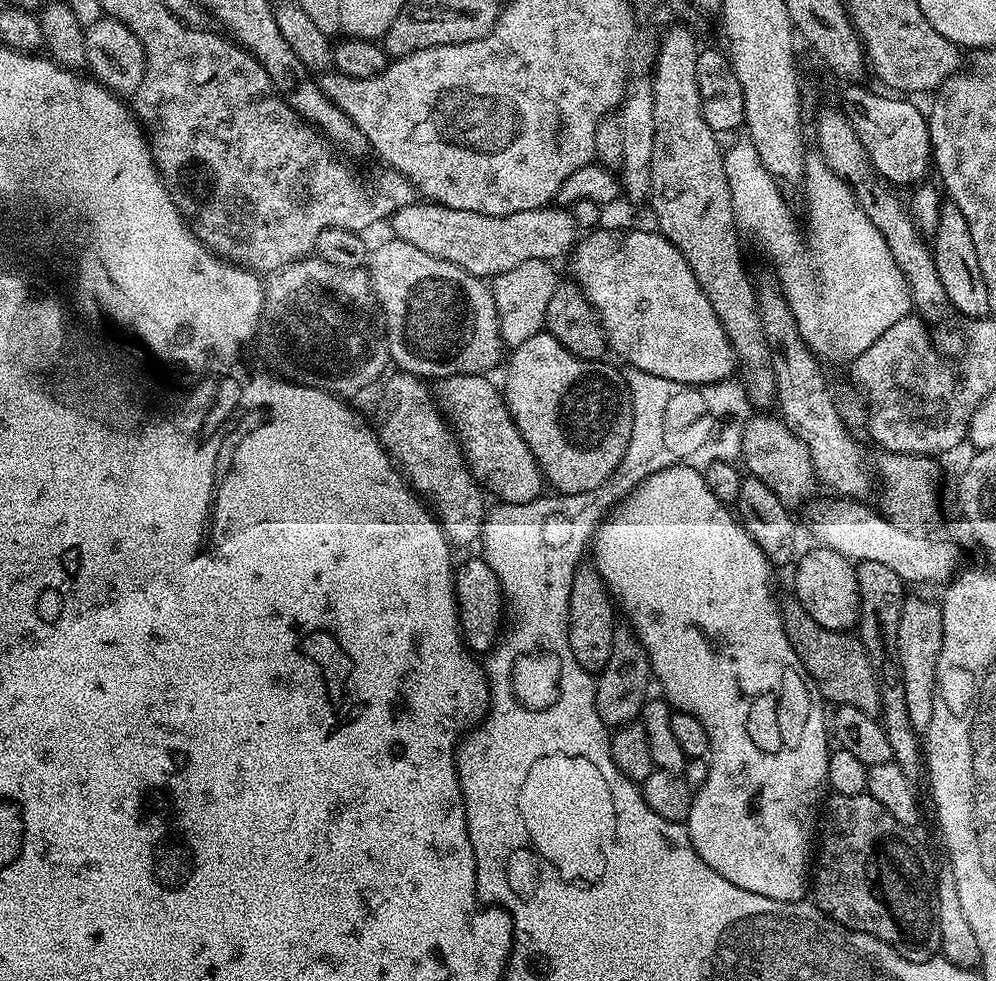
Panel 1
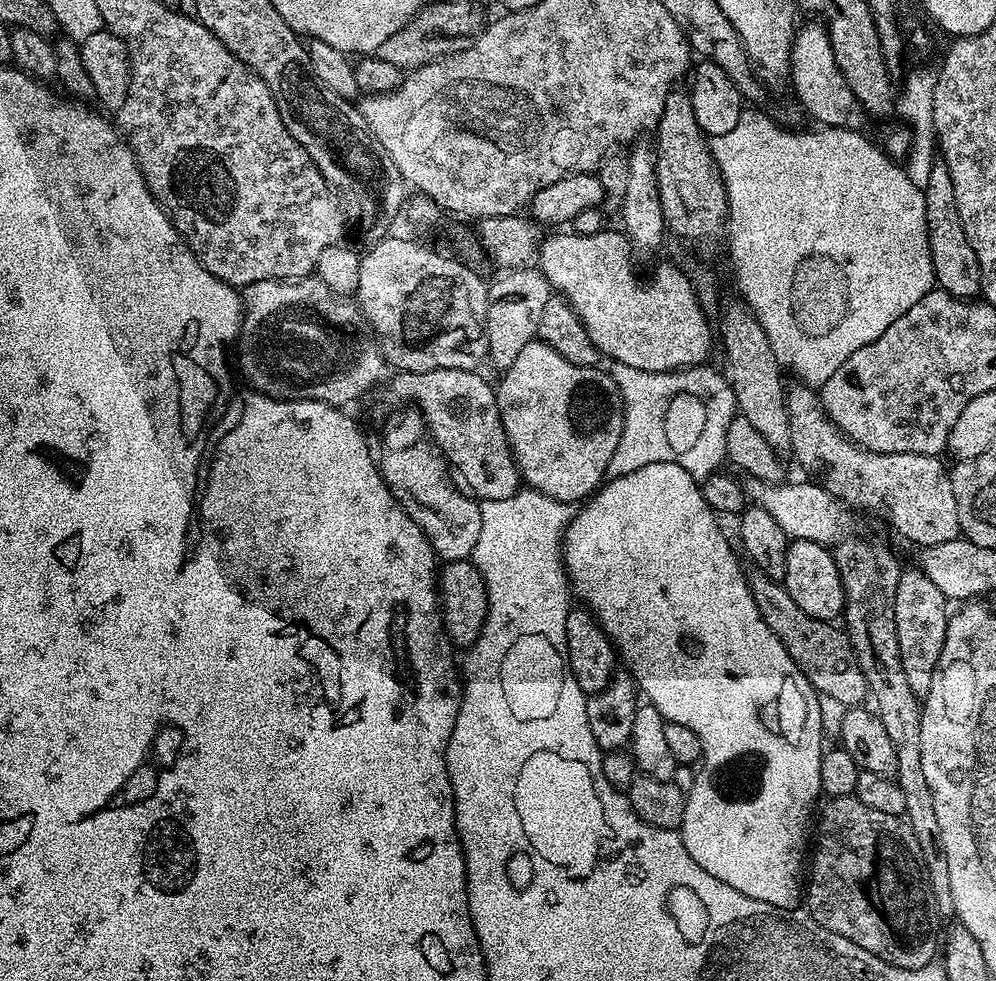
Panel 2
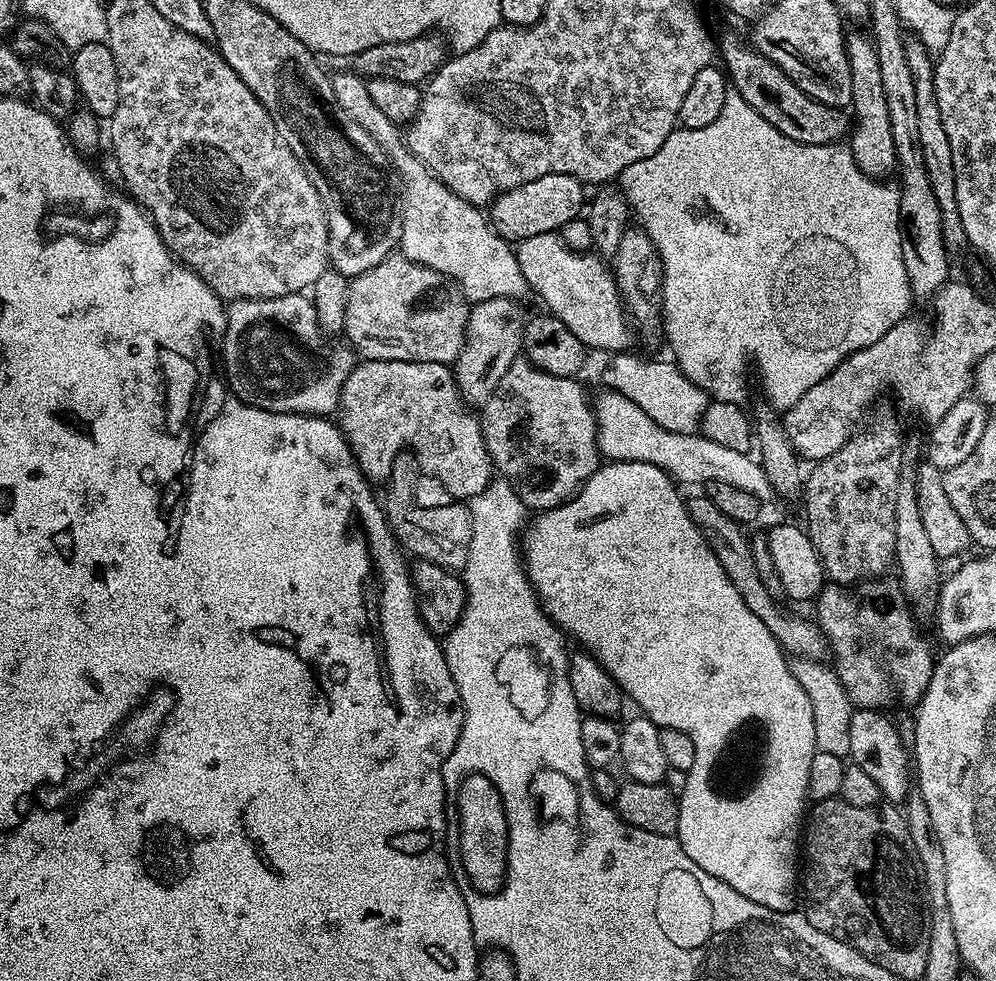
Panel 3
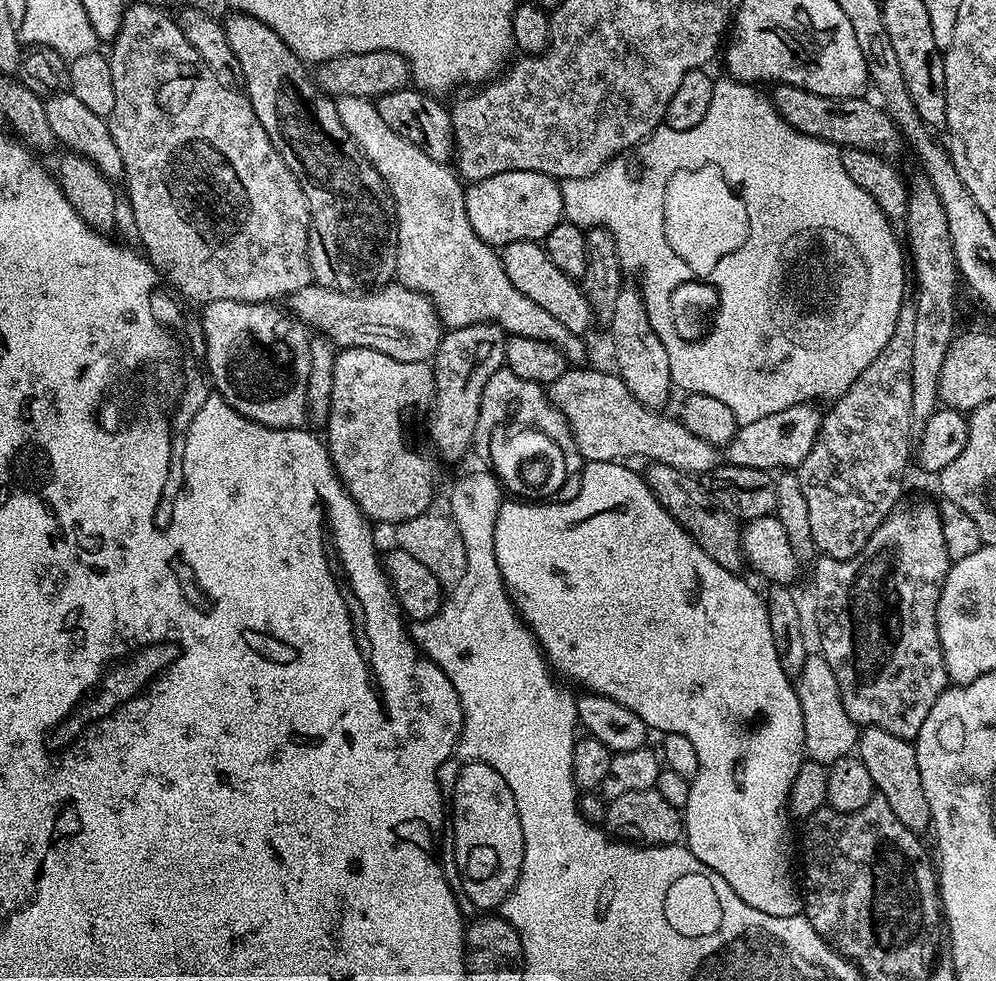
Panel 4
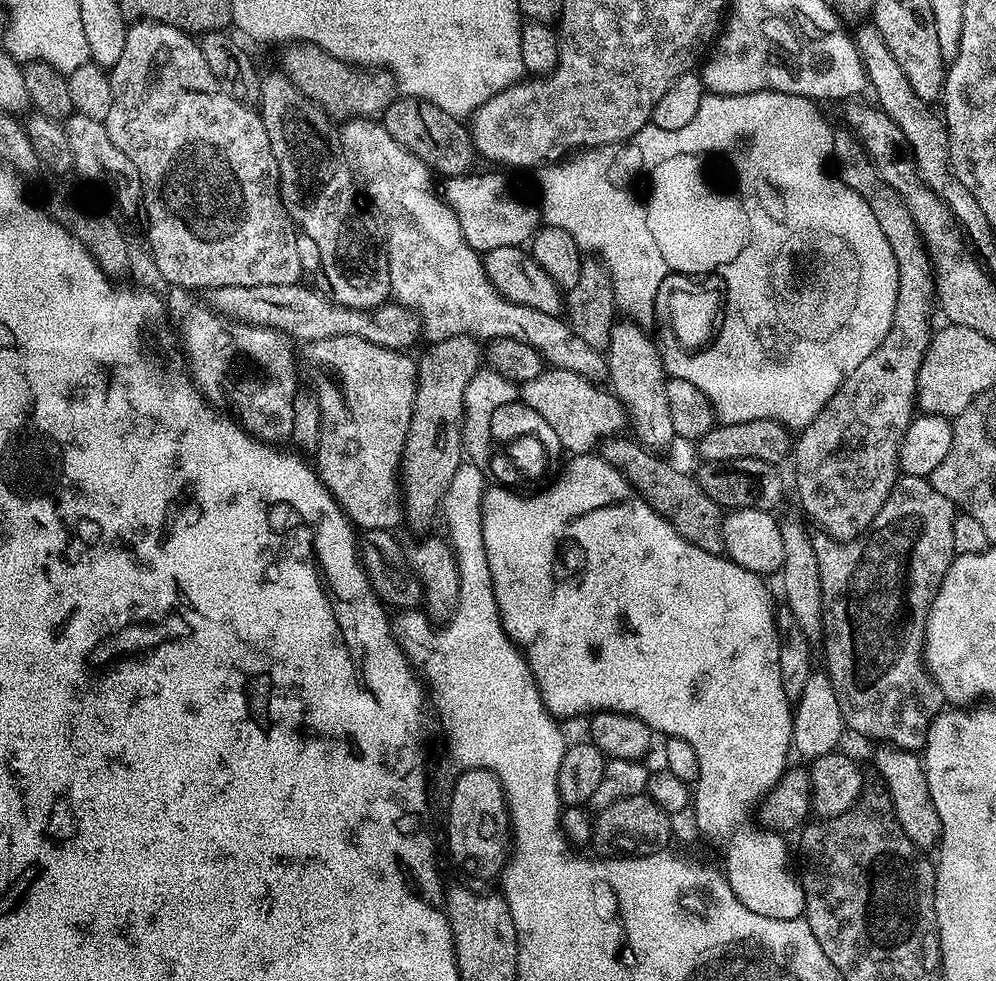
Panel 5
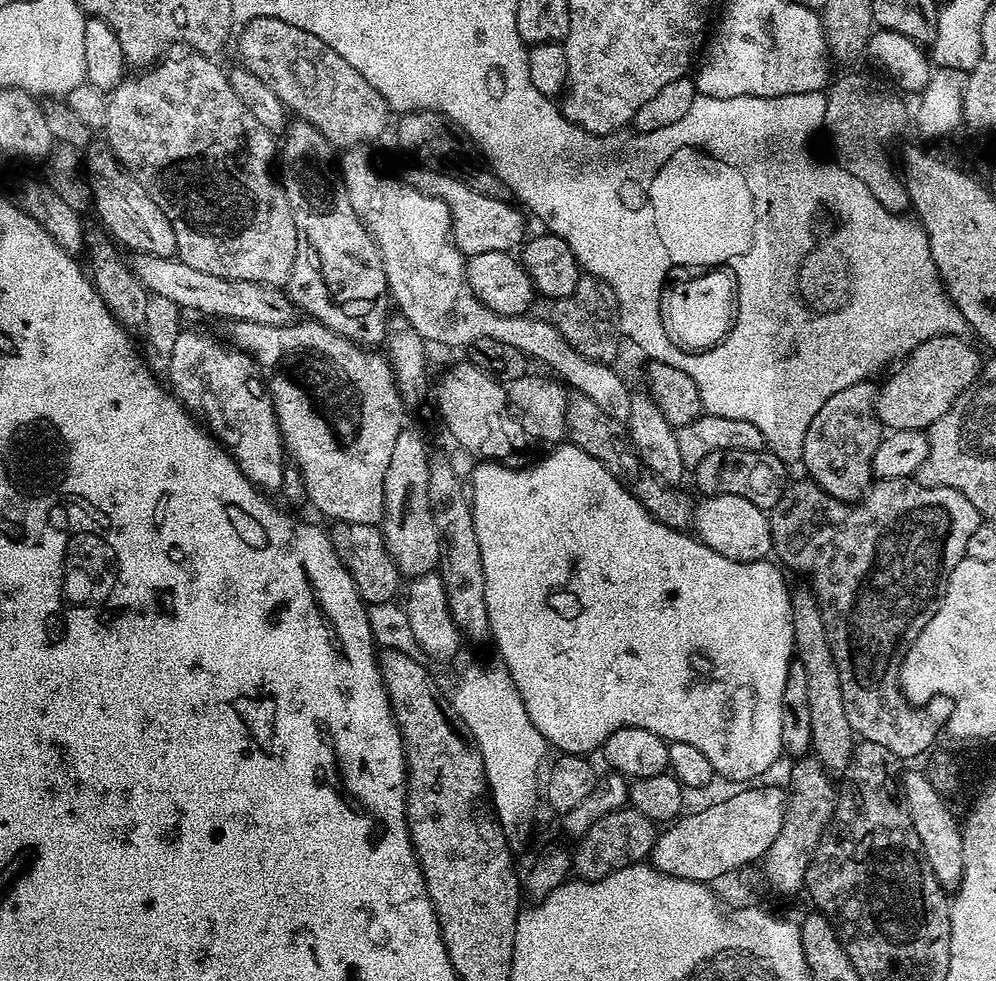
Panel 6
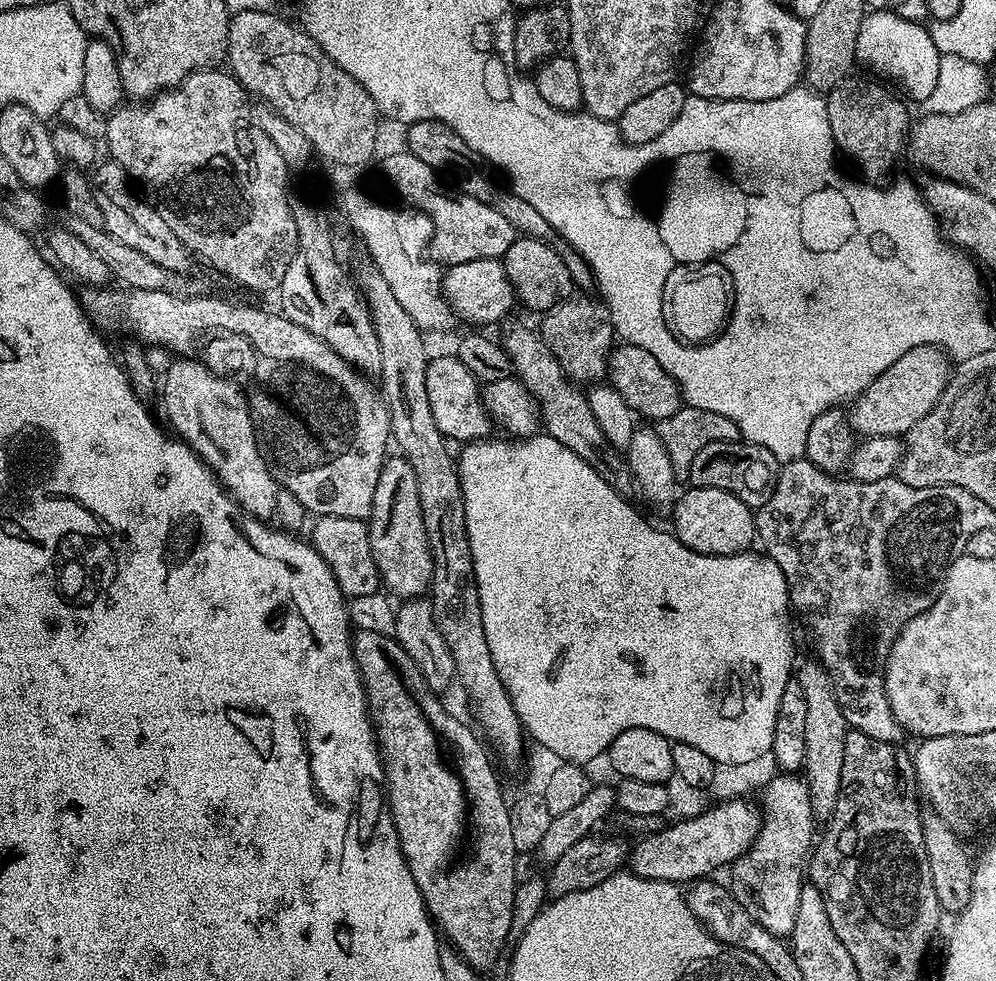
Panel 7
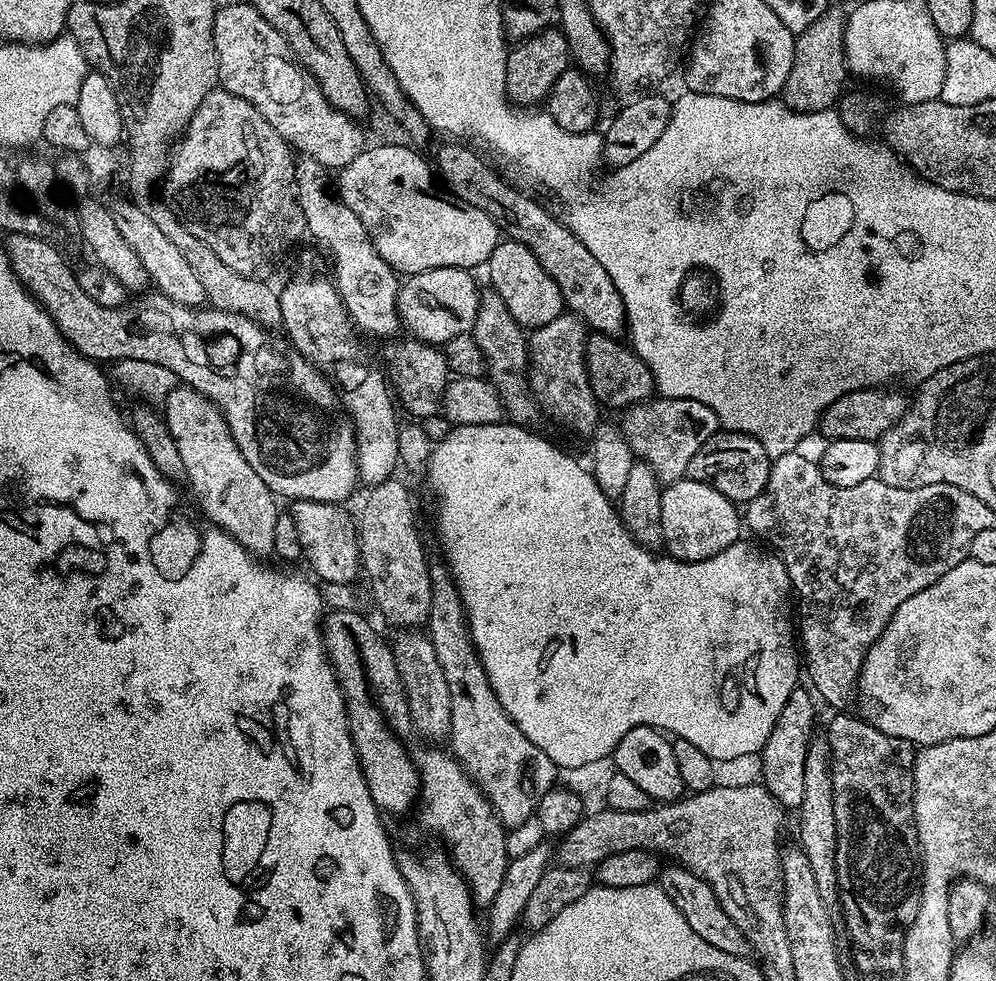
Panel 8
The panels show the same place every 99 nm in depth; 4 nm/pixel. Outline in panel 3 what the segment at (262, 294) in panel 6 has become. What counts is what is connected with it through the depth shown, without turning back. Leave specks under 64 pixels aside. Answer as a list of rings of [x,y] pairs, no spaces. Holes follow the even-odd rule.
[[[393,254],[374,270],[351,277],[343,335],[365,360],[451,365],[464,345],[469,307],[455,280],[403,254]]]

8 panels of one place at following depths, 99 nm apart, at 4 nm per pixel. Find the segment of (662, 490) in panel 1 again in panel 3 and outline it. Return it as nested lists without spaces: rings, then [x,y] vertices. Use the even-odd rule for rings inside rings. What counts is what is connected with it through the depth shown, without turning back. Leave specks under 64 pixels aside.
[[[633,460],[601,463],[571,500],[557,508],[539,513],[535,517],[536,521],[527,525],[522,536],[524,571],[528,574],[528,581],[536,589],[536,598],[544,607],[545,614],[556,623],[561,632],[571,639],[573,636],[580,643],[577,645],[587,650],[611,674],[625,697],[631,703],[633,700],[640,707],[637,709],[659,728],[682,730],[682,734],[686,734],[690,737],[690,742],[694,742],[694,766],[690,766],[687,773],[686,790],[678,794],[680,813],[675,837],[680,841],[682,850],[686,850],[686,855],[698,866],[702,866],[706,874],[718,878],[718,882],[726,882],[726,886],[730,886],[730,890],[738,890],[742,898],[750,898],[750,902],[758,902],[758,906],[766,906],[766,910],[791,912],[798,904],[798,845],[802,840],[802,825],[805,823],[804,803],[809,803],[810,800],[810,758],[814,758],[817,752],[814,711],[811,710],[806,691],[791,673],[789,657],[774,638],[774,634],[766,630],[766,626],[756,615],[750,614],[750,606],[742,602],[742,594],[734,590],[734,582],[726,578],[722,562],[714,558],[714,550],[708,544],[708,537],[692,521],[685,497],[680,497],[679,490],[681,491],[677,481],[653,464]]]

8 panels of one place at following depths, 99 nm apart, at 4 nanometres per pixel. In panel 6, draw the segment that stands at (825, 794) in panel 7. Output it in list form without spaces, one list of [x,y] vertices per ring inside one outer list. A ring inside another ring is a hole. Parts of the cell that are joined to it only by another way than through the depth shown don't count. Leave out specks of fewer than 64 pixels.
[[[793,587],[792,617],[794,618],[794,656],[806,669],[808,696],[810,697],[811,751],[829,774],[843,774],[848,769],[852,752],[858,743],[850,721],[846,718],[846,706],[842,706],[842,682],[838,682],[838,666],[826,638],[826,626],[822,622],[822,610],[811,587]]]

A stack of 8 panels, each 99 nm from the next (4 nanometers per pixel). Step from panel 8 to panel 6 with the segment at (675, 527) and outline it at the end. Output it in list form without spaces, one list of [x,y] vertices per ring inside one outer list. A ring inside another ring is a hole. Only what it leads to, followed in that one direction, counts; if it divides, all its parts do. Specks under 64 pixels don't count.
[[[734,494],[704,496],[692,511],[691,527],[700,543],[734,562],[767,560],[773,555],[768,512]]]

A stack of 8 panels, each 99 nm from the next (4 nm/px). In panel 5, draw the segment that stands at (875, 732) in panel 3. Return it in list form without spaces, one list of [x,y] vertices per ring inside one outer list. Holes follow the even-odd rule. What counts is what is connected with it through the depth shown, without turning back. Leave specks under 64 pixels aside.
[[[880,746],[876,752],[876,766],[884,778],[883,785],[886,787],[888,796],[896,811],[898,822],[902,830],[916,843],[921,850],[935,849],[941,839],[940,819],[938,810],[930,796],[930,786],[926,782],[924,773],[924,761],[915,751],[907,748],[893,748]]]

